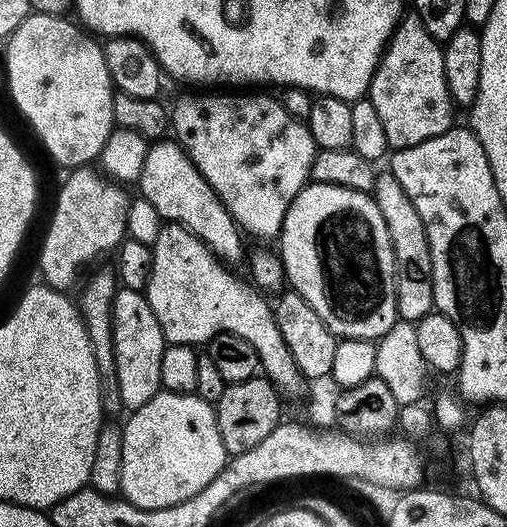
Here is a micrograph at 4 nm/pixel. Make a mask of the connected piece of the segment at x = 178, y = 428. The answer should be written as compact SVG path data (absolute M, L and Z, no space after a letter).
M164 390L127 415L128 423L122 426L120 489L123 497L138 508L166 508L170 504L178 504L194 496L194 492L202 492L202 488L206 488L206 484L210 484L210 480L214 480L224 467L226 455L213 403L198 395L196 392L175 394Z

